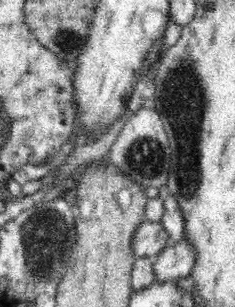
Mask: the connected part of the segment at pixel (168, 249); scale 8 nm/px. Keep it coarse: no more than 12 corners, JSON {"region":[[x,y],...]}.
{"region":[[182,239],[158,253],[157,281],[189,277],[196,261]]}

